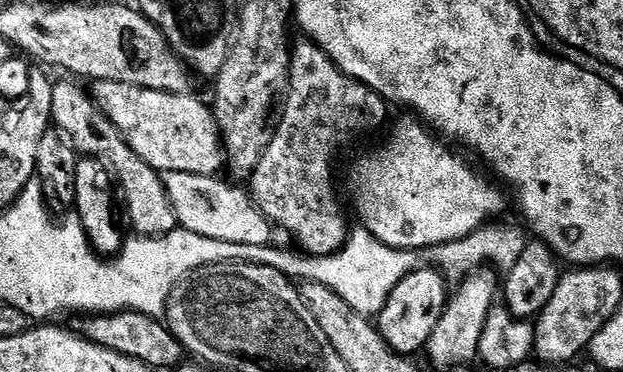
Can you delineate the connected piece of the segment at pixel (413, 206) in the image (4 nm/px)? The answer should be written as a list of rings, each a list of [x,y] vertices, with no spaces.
[[[405,114],[394,126],[385,148],[377,148],[370,156],[363,157],[349,172],[349,192],[361,219],[360,227],[368,228],[379,242],[392,248],[428,250],[436,244],[467,238],[467,234],[500,217],[497,215],[505,208],[504,194],[488,180],[490,177],[484,171],[476,172],[456,147],[448,146],[453,147],[434,135],[416,115]]]

